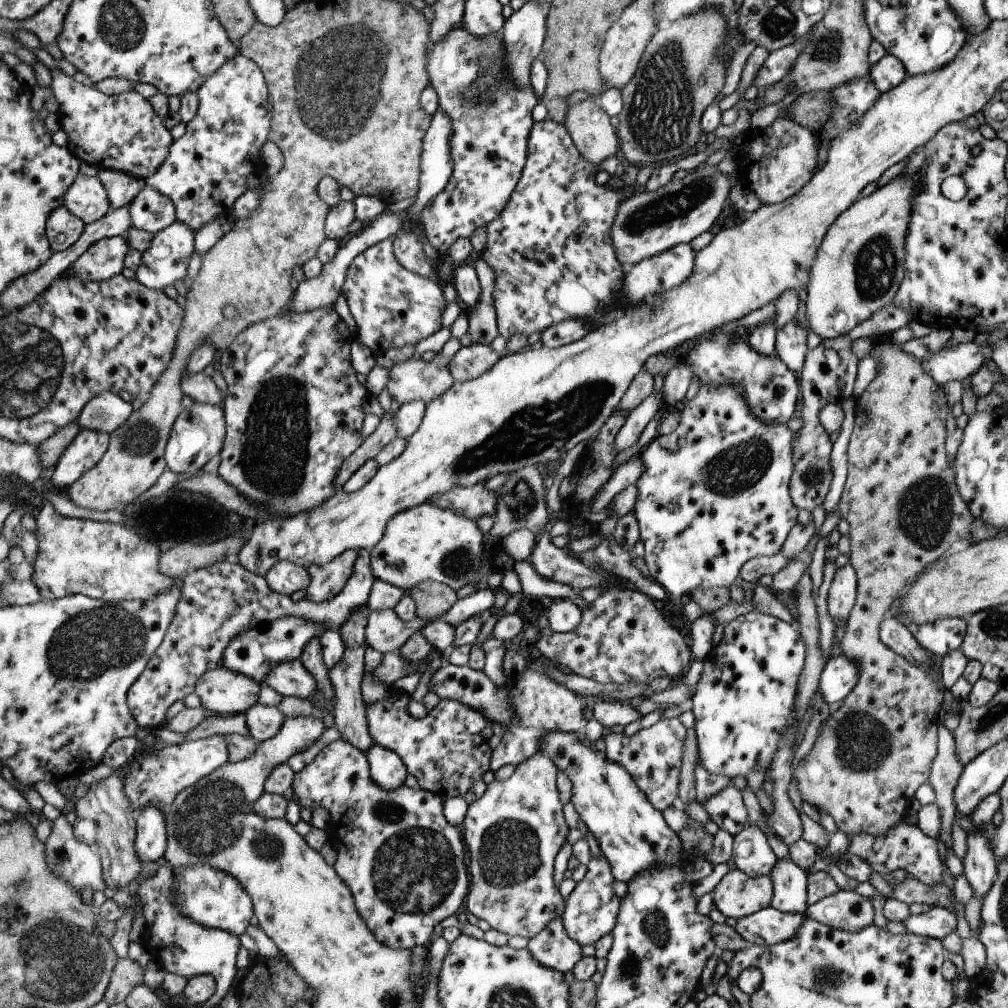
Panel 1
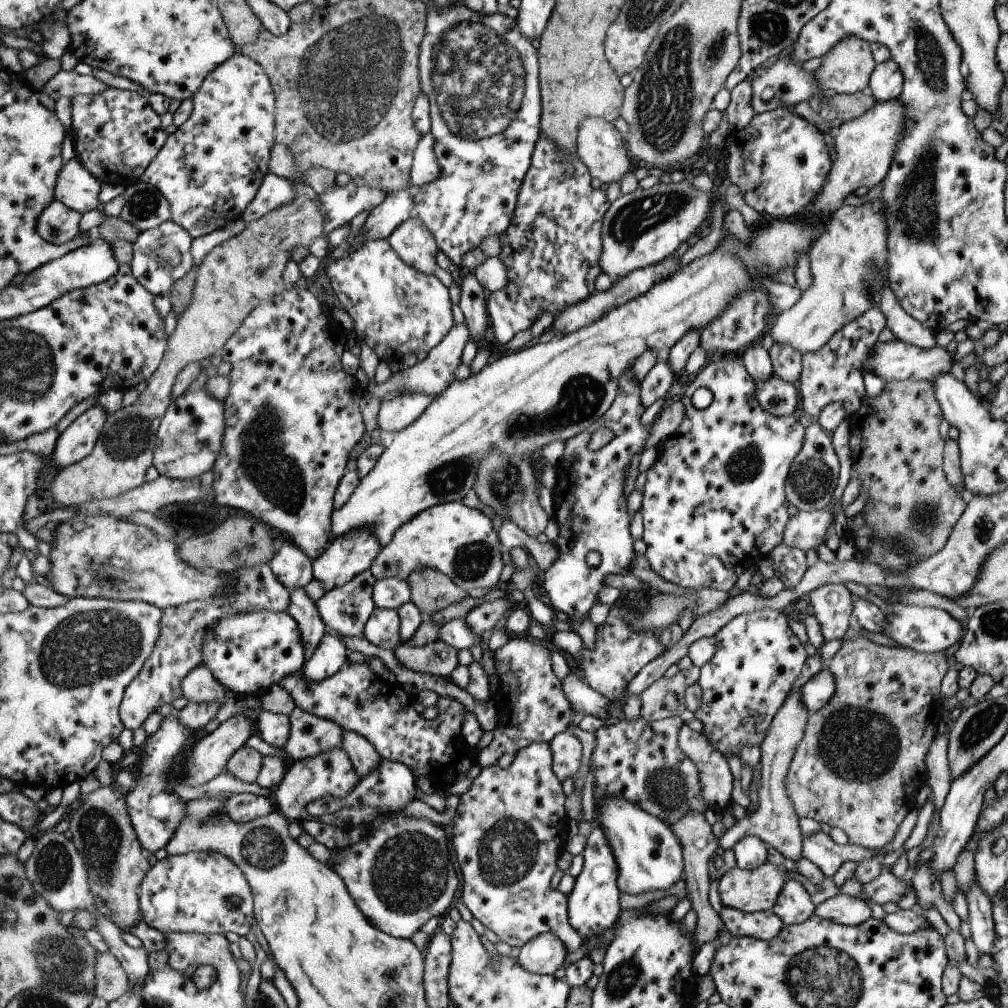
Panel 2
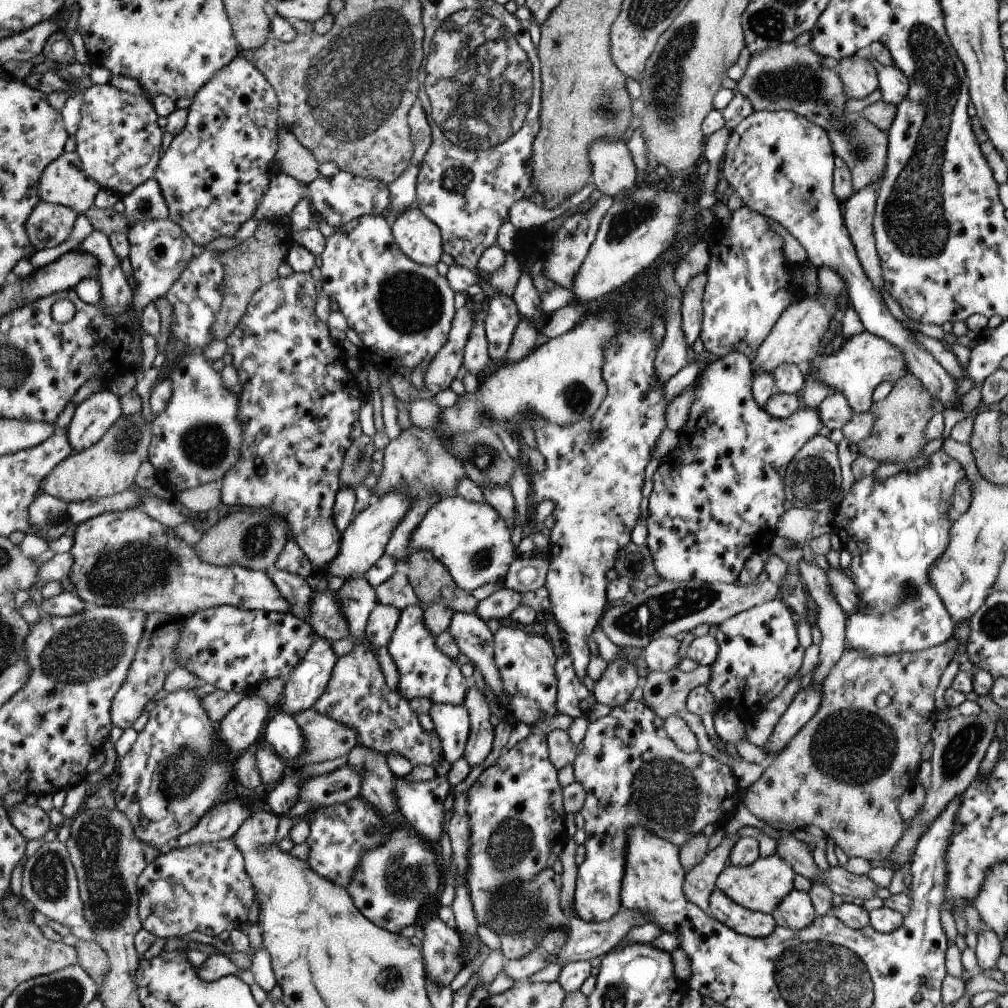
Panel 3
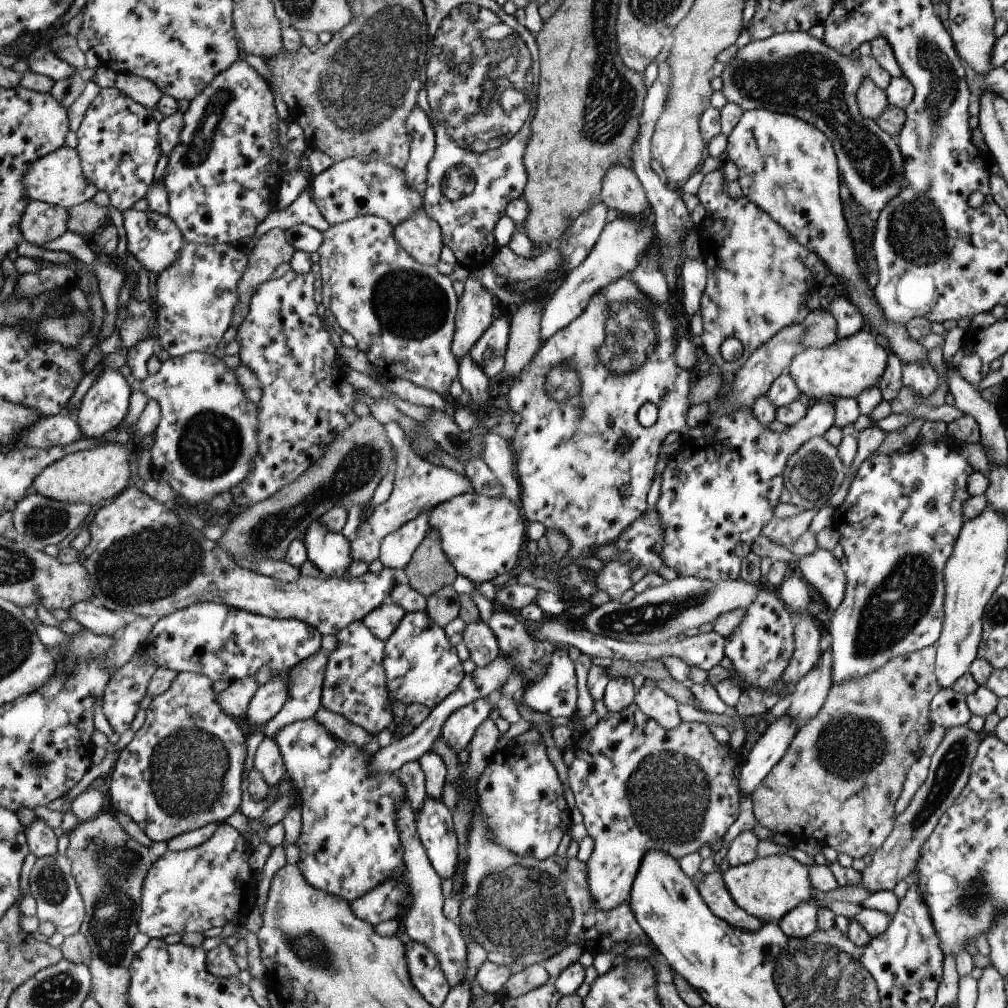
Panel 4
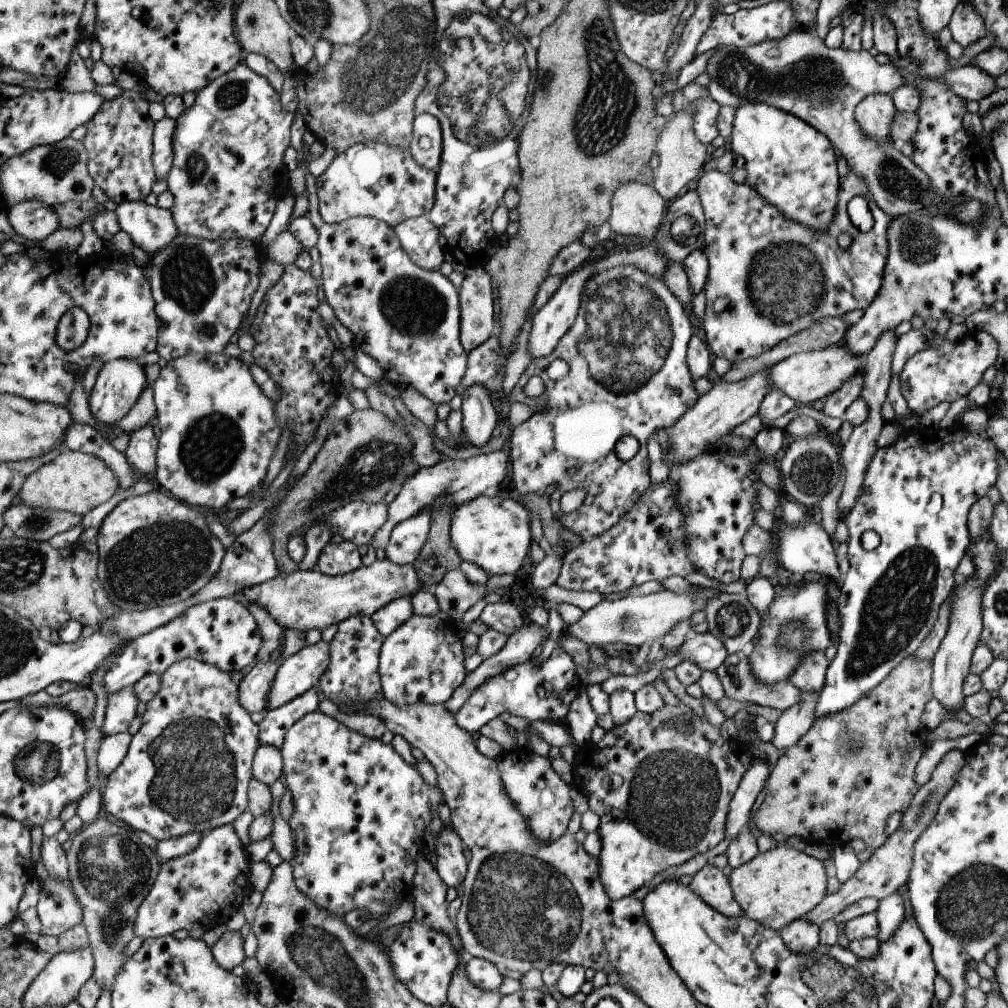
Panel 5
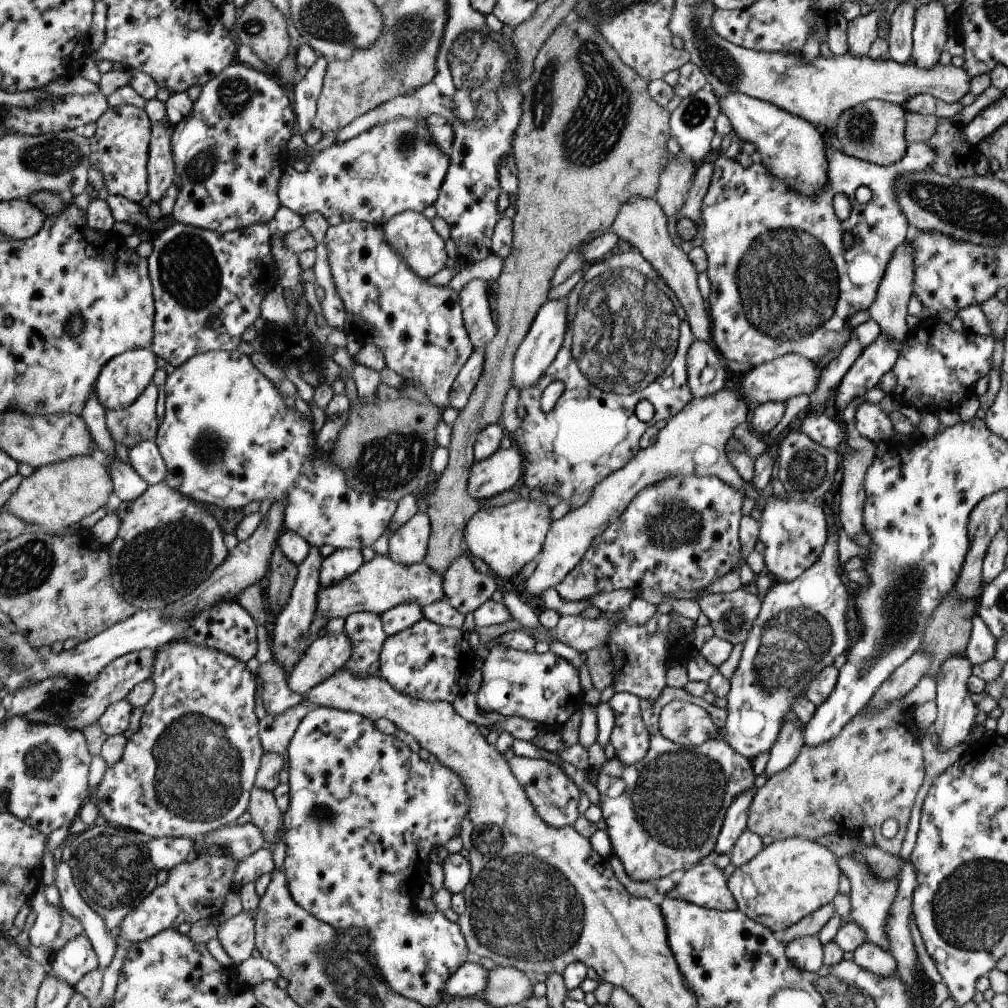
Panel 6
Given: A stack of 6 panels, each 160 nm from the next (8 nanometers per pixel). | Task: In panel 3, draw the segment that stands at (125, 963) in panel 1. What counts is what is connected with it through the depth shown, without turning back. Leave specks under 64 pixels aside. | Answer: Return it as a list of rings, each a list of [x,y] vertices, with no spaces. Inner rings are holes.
[[[81,940],[75,944],[78,950],[79,964],[93,977],[101,988],[110,971],[108,952],[97,941]]]

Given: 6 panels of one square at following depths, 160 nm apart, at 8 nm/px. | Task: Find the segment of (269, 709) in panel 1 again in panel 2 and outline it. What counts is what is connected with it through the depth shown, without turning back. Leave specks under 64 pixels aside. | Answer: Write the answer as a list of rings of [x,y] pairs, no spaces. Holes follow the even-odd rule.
[[[260,709],[260,715],[255,722],[258,735],[273,747],[285,748],[290,737],[290,717],[284,714],[275,714],[267,709]]]

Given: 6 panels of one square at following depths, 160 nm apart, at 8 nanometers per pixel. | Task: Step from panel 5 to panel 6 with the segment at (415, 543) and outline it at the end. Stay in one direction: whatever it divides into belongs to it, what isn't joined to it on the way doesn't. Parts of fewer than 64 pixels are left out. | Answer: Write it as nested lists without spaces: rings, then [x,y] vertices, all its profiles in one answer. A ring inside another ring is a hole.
[[[415,513],[403,525],[389,533],[388,553],[394,563],[421,563],[426,553],[430,526],[426,513]]]

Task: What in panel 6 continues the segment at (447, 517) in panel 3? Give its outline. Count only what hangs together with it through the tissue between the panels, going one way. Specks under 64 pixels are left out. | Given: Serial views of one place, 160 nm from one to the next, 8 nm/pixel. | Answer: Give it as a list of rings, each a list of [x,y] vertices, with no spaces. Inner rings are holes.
[[[529,498],[502,507],[479,507],[467,519],[462,532],[469,557],[482,560],[498,580],[515,576],[529,560],[537,558],[550,525],[549,511],[546,503],[538,504]]]

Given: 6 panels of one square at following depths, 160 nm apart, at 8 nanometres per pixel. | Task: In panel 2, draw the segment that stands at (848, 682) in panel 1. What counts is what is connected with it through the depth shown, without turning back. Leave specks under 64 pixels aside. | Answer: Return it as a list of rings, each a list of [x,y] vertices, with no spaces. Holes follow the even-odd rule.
[[[826,668],[816,672],[801,686],[802,703],[809,713],[825,706],[835,692],[834,676]]]

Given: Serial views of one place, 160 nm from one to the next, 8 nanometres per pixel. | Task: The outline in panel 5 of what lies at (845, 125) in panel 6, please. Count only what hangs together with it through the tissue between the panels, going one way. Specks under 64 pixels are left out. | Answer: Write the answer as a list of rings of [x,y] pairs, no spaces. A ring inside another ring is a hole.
[[[888,93],[868,94],[855,105],[854,119],[869,138],[887,141],[888,128],[895,111]]]

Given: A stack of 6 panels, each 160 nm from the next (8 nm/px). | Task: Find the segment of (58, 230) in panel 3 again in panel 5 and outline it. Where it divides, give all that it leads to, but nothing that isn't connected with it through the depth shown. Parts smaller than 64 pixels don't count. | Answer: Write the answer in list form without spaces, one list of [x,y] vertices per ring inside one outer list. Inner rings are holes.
[[[21,201],[6,209],[13,230],[29,240],[45,240],[61,228],[56,210],[45,202]]]

